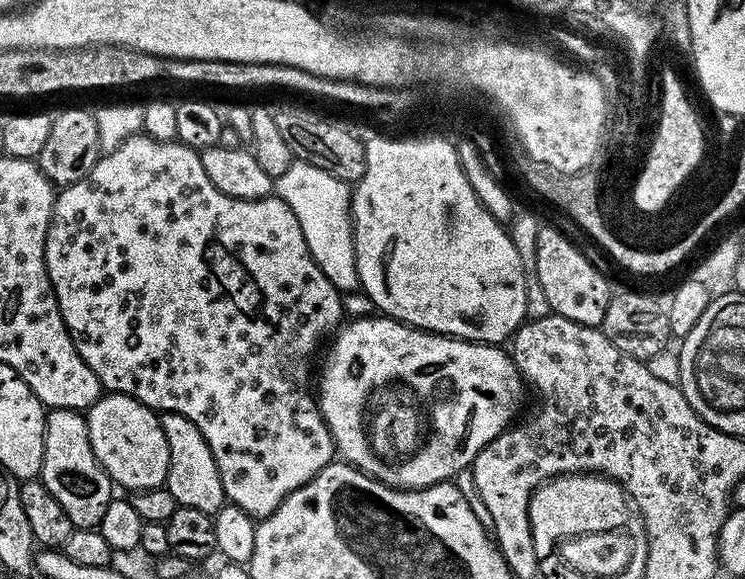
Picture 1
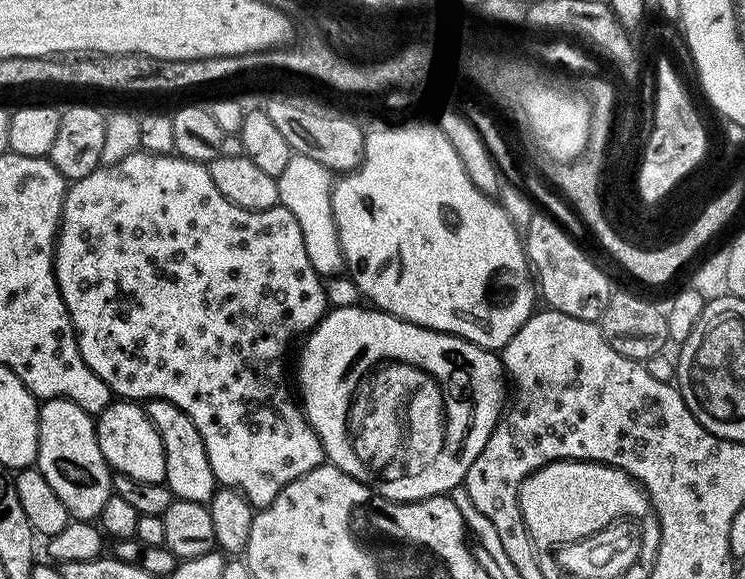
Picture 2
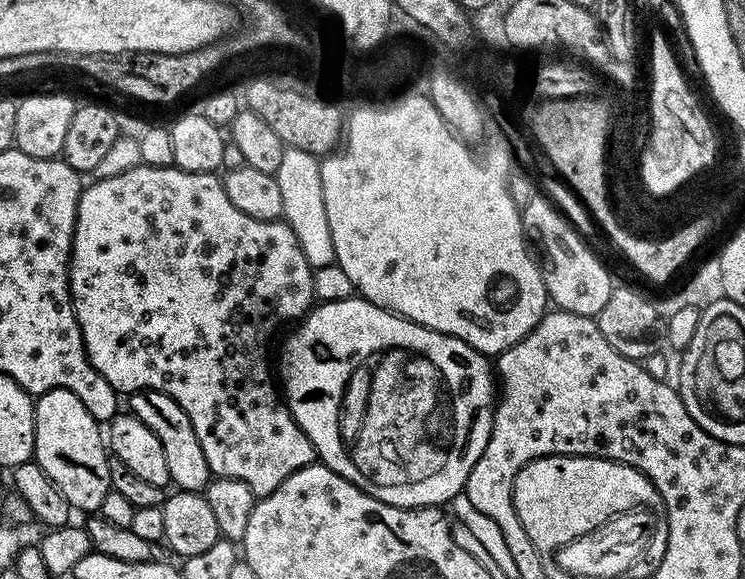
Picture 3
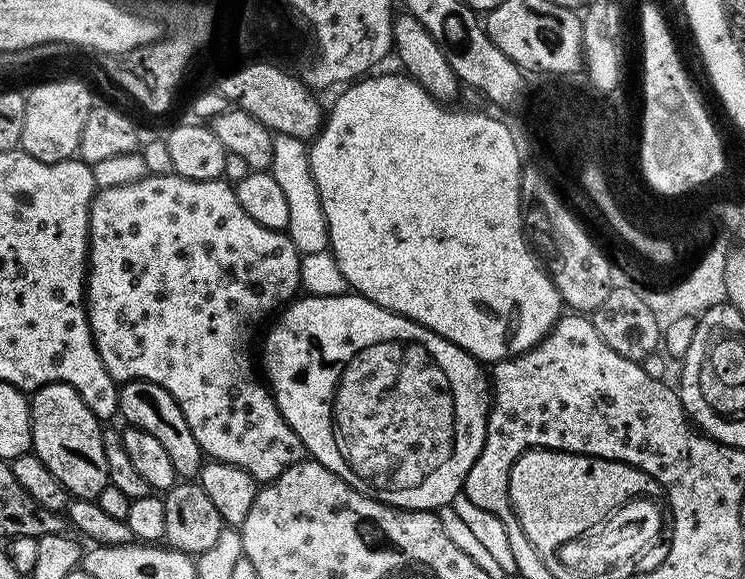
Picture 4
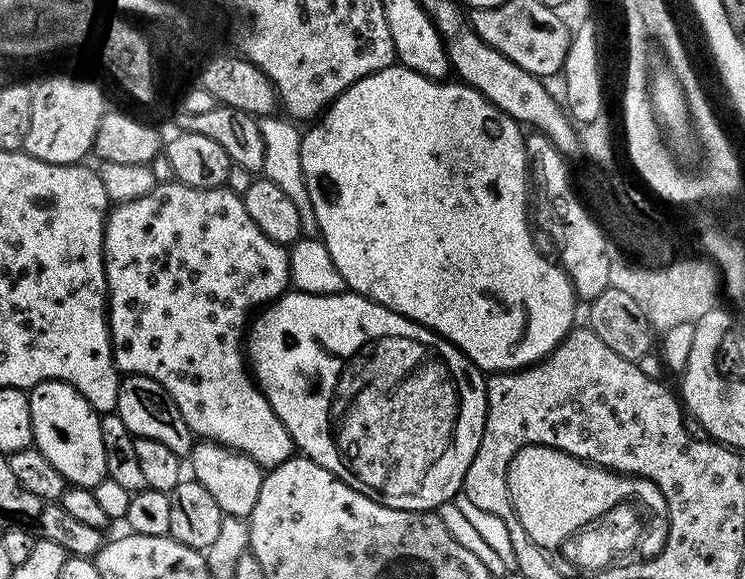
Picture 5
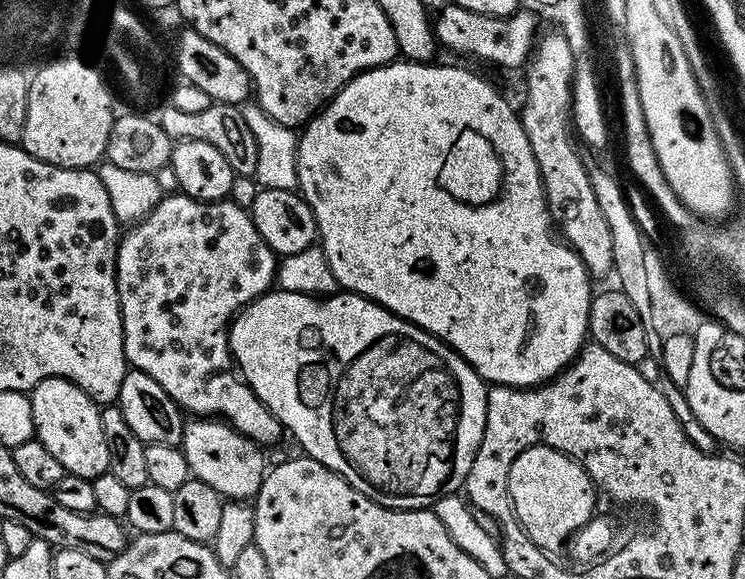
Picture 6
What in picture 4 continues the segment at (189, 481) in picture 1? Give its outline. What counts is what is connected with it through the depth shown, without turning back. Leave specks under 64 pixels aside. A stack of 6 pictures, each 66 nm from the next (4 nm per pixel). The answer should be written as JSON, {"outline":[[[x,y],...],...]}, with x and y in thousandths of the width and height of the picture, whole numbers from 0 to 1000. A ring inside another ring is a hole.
{"outline":[[[168,656],[160,665],[160,674],[160,717],[168,718],[176,737],[196,743],[196,750],[207,750],[207,756],[212,756],[223,784],[228,784],[228,798],[234,803],[238,824],[267,824],[277,789],[266,770],[266,756],[260,756],[260,743],[255,743],[255,734],[250,731],[250,715],[244,715],[244,701],[239,701],[239,694],[234,694],[234,687],[207,660]]]}

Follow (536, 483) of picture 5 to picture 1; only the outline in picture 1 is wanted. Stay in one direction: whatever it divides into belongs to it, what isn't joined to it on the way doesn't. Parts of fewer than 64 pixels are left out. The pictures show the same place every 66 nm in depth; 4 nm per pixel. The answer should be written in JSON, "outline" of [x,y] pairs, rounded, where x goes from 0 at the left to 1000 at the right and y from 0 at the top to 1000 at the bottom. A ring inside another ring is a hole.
{"outline":[[[769,815],[766,822],[746,822],[734,829],[715,853],[709,886],[717,943],[729,950],[745,931],[827,912],[851,889],[851,872],[828,829],[792,815]]]}

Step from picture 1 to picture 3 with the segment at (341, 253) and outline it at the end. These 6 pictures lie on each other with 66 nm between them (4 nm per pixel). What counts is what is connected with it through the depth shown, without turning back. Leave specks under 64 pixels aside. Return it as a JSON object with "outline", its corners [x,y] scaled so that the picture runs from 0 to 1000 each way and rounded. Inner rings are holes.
{"outline":[[[383,254],[379,280],[370,295],[373,328],[379,333],[379,363],[381,385],[395,397],[395,411],[400,411],[400,425],[405,425],[405,439],[411,439],[411,453],[420,466],[447,454],[448,411],[443,411],[443,383],[438,383],[438,349],[432,342],[432,301],[430,276],[417,269],[411,259]]]}

